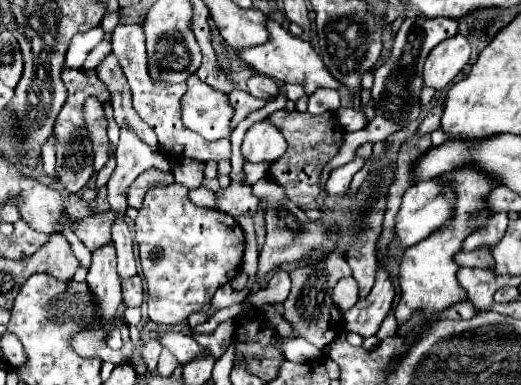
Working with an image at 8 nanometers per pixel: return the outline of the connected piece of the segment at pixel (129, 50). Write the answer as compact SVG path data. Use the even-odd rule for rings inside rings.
M121 23L113 31L113 53L117 57L123 57L123 73L129 81L131 93L133 93L133 109L137 115L155 131L159 137L159 147L165 151L167 157L173 157L175 161L181 159L195 159L195 161L223 161L231 157L231 141L205 141L199 133L193 133L181 123L179 115L179 99L185 93L185 83L179 85L159 85L149 77L147 69L147 53L145 53L145 33L141 25L137 23Z

